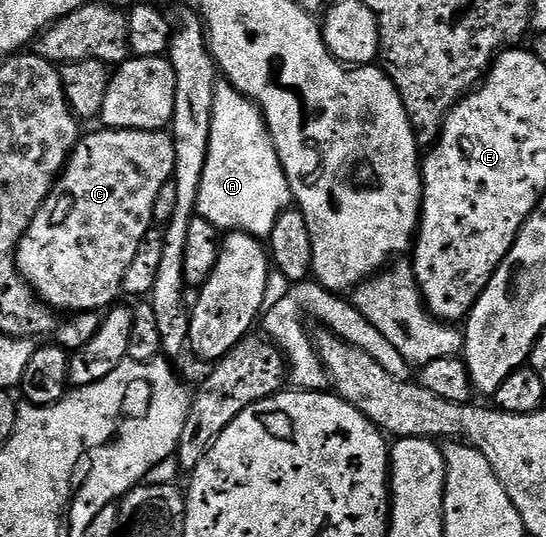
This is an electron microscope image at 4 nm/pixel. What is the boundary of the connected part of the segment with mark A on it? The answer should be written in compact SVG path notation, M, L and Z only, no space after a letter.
M228 84L218 85L213 105L211 140L207 152L207 168L203 168L203 184L199 184L199 200L196 213L211 220L222 232L240 232L253 238L267 240L275 228L275 220L290 209L293 193L289 191L289 181L283 164L275 152L275 144L265 126L265 117L256 102L241 94Z

